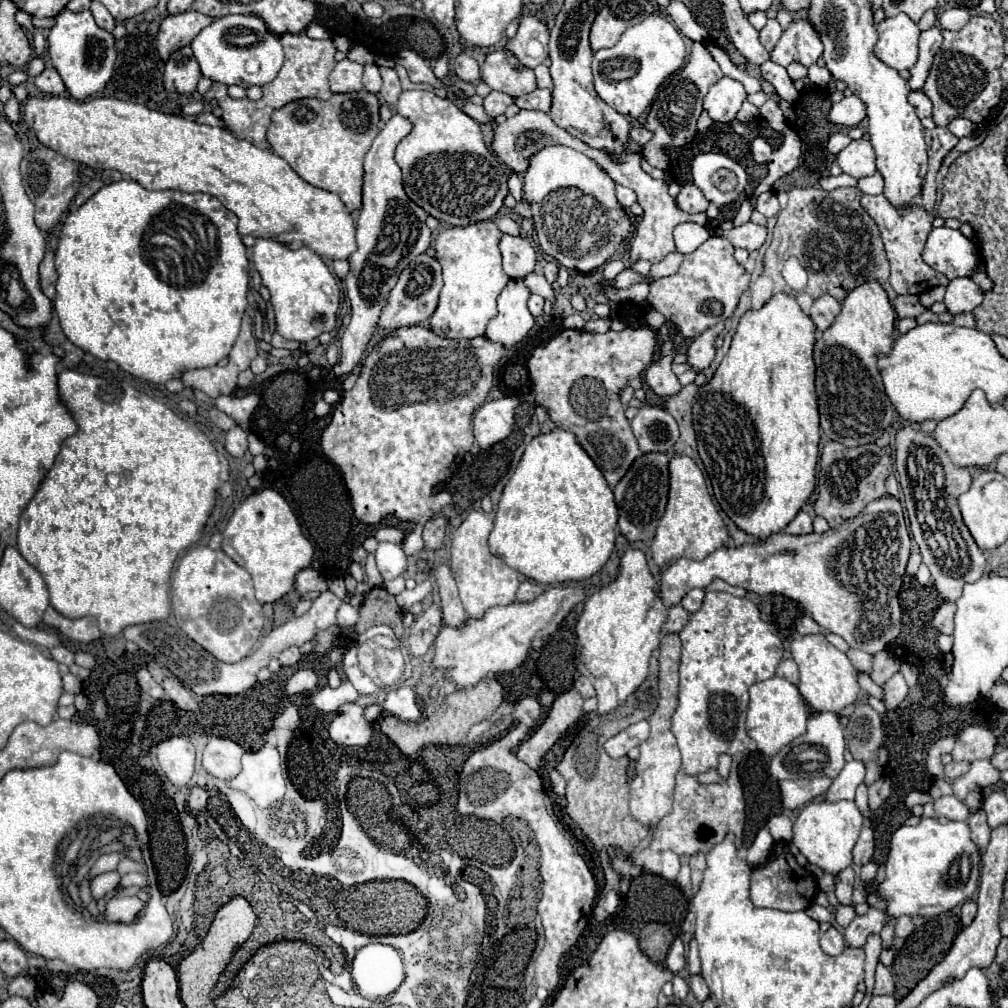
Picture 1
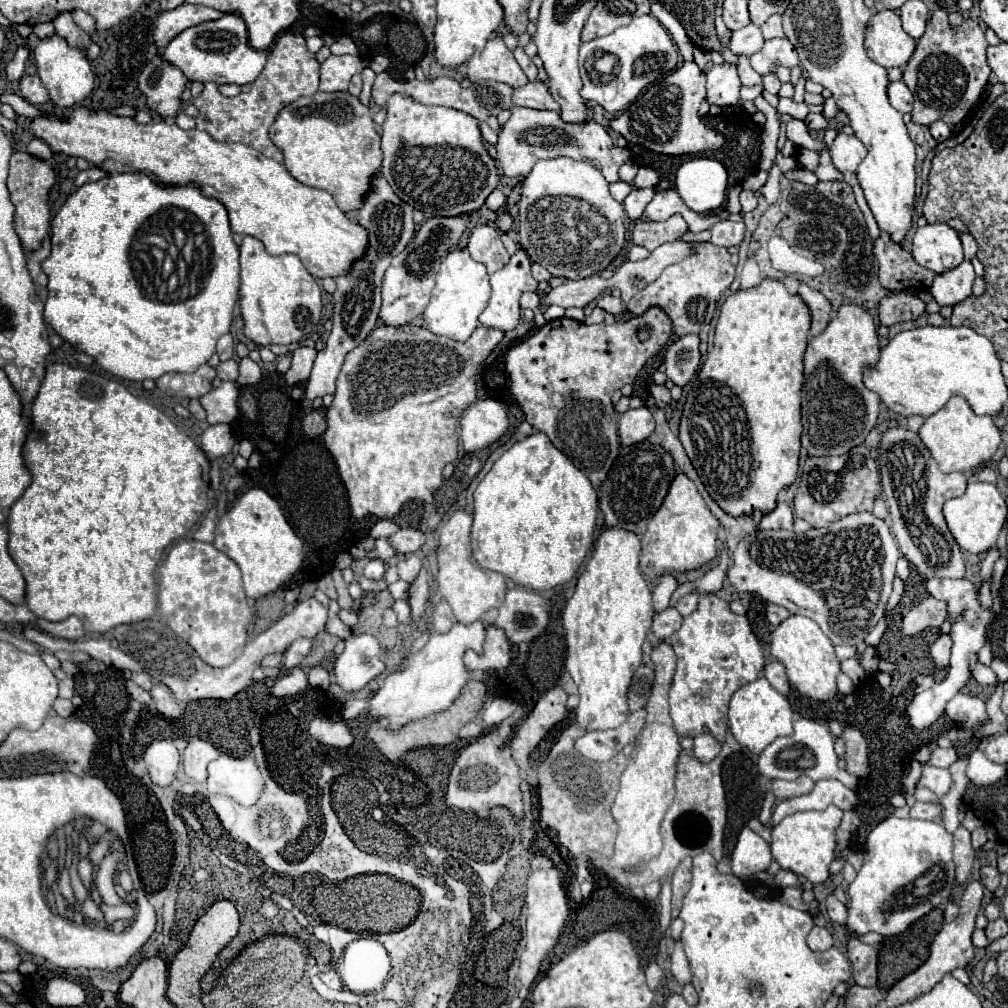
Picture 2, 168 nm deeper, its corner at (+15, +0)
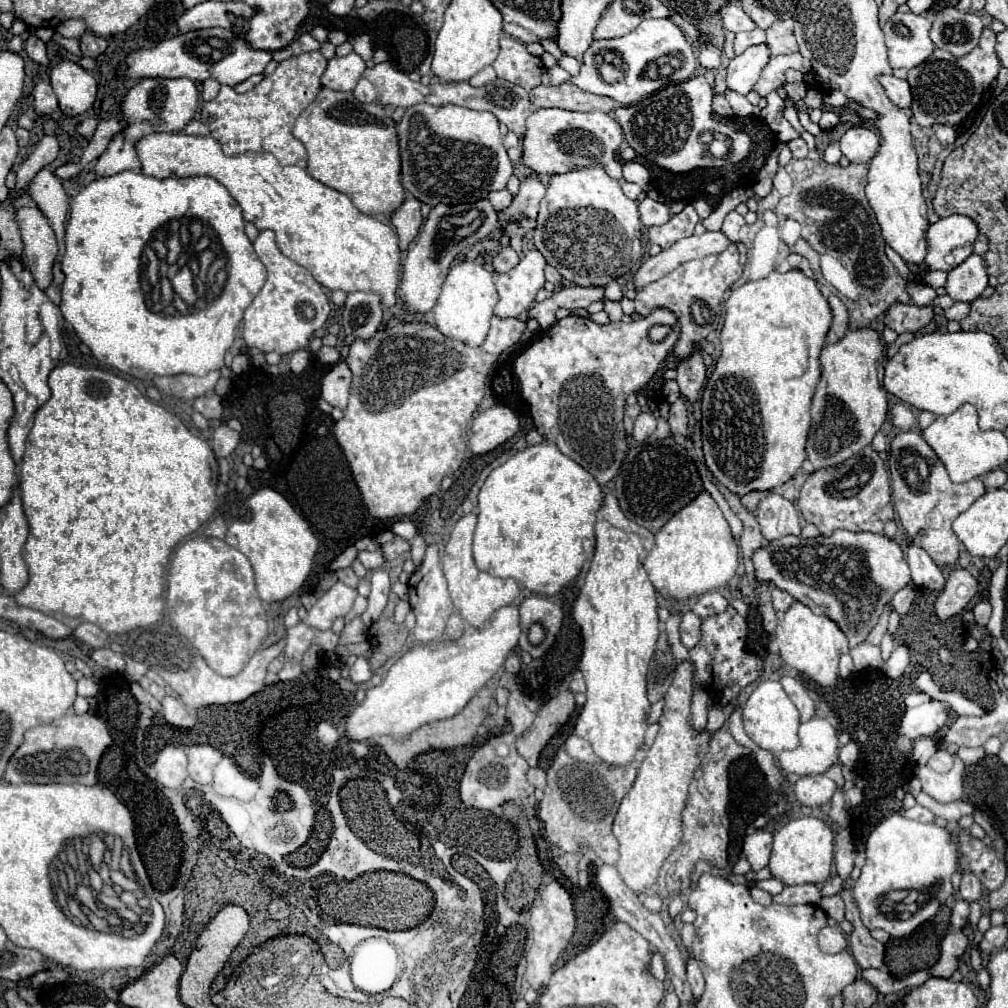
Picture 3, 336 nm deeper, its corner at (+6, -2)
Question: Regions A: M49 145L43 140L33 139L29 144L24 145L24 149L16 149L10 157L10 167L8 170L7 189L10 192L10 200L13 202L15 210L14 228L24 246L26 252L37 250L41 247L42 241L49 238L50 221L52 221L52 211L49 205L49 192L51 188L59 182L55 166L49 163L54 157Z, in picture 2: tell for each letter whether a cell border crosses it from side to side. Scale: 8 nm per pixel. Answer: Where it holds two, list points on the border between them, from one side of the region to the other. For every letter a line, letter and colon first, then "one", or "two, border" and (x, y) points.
A: two, border (23, 149), (36, 157), (48, 162)

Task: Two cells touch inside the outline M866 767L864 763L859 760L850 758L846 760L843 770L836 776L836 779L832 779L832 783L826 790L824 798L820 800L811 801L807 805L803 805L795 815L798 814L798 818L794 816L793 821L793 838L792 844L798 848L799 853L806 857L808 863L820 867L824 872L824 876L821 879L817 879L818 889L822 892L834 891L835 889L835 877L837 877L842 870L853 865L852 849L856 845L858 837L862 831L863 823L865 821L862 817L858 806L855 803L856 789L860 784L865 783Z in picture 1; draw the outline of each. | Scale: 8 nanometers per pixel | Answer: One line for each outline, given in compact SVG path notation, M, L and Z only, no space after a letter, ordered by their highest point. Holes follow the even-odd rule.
M853 758L846 760L843 770L836 776L836 779L832 779L823 800L826 802L855 801L856 789L860 784L865 783L865 775L864 763Z
M823 799L811 801L803 805L794 816L792 844L799 853L806 857L808 863L820 867L824 872L821 879L817 879L818 889L822 892L834 891L835 877L842 870L853 865L852 849L856 845L865 821L855 801L840 800L826 802Z

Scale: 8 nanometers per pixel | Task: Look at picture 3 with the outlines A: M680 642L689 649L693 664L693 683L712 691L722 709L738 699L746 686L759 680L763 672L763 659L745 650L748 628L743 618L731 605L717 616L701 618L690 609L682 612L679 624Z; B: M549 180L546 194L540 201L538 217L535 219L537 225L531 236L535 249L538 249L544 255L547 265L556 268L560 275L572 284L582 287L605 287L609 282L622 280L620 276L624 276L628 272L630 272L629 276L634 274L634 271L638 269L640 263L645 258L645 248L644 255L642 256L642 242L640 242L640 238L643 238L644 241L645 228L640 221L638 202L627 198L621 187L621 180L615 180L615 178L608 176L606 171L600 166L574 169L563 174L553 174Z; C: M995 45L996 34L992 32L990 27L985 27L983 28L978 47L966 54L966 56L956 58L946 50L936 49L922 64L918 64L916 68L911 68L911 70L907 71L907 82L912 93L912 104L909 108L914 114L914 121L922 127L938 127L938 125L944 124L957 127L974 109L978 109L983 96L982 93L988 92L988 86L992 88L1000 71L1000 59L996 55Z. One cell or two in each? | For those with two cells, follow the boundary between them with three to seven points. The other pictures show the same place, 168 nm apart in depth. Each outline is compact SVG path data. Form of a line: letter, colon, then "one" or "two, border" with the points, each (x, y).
A: two, border (703, 618), (700, 624), (699, 639), (689, 649)
B: one
C: one

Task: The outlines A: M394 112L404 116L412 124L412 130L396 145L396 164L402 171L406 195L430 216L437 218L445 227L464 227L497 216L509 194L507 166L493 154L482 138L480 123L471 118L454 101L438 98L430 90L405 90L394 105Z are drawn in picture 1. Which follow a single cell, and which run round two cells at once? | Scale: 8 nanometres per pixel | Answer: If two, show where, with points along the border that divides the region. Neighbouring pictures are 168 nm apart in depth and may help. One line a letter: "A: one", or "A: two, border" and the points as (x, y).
A: one

